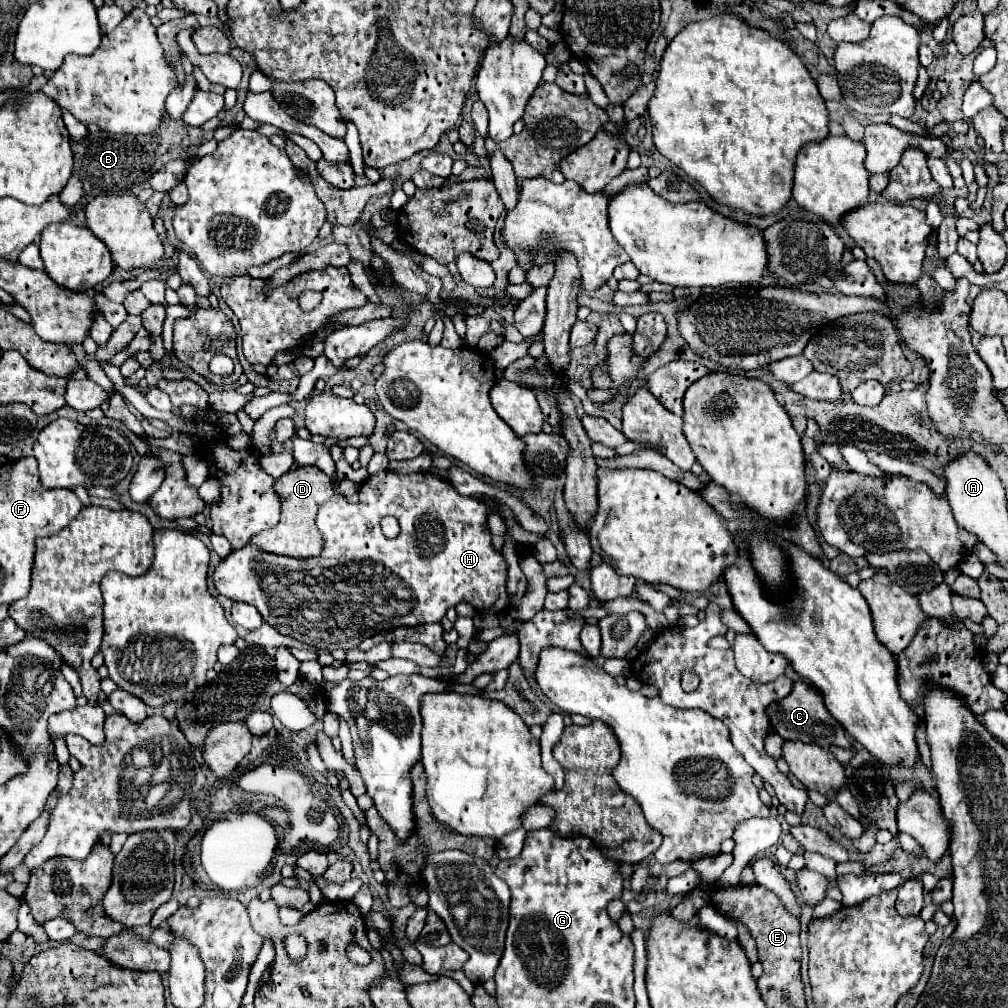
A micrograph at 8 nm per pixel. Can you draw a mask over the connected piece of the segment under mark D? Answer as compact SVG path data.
M297 467L287 471L275 481L275 491L281 501L281 521L263 533L257 533L251 537L251 543L257 545L265 553L275 553L275 555L287 555L295 559L307 559L323 549L323 539L317 533L315 527L315 515L317 515L317 505L325 503L333 495L333 485L331 479L317 467Z

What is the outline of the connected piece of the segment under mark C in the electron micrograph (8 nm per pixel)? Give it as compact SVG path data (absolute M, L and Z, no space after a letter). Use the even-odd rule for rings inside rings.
M795 681L793 689L787 697L767 707L767 717L773 727L773 731L783 737L785 741L803 741L803 743L817 743L823 749L829 749L833 745L839 747L851 747L849 737L845 735L845 729L841 723L825 709L823 699L817 689L807 685L805 681Z

